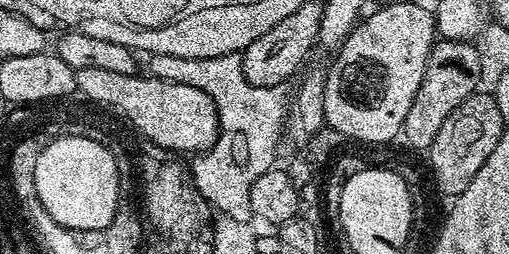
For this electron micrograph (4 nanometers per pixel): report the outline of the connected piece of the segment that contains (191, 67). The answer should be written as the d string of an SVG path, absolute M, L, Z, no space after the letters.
M152 54L147 57L147 75L186 86L198 86L216 103L220 134L211 148L199 153L190 164L192 180L208 203L221 216L246 223L253 219L250 206L250 186L258 174L277 163L276 147L284 126L283 87L250 86L242 74L240 56L218 58L178 58L174 54Z

